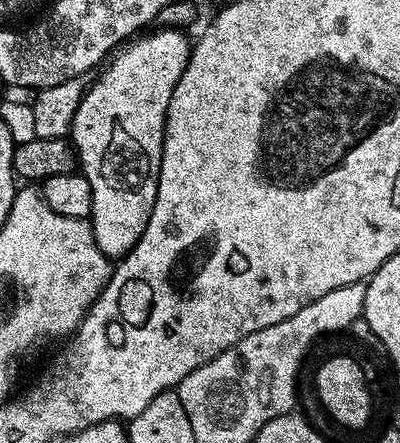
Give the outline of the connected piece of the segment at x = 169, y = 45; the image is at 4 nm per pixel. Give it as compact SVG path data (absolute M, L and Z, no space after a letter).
M153 29L132 41L126 42L100 68L101 76L94 78L90 82L89 90L83 96L78 111L74 115L73 126L71 130L71 142L76 148L76 158L79 160L79 170L82 175L91 181L91 197L93 198L93 214L91 222L93 225L93 236L99 245L99 249L104 255L110 257L124 257L132 247L143 237L143 229L147 229L147 221L151 221L151 213L155 209L157 200L157 190L159 189L159 173L161 172L161 158L163 157L163 145L165 144L165 114L171 105L171 93L175 93L175 85L179 77L183 77L183 69L189 60L191 50L191 39L188 39L184 30L158 30Z

